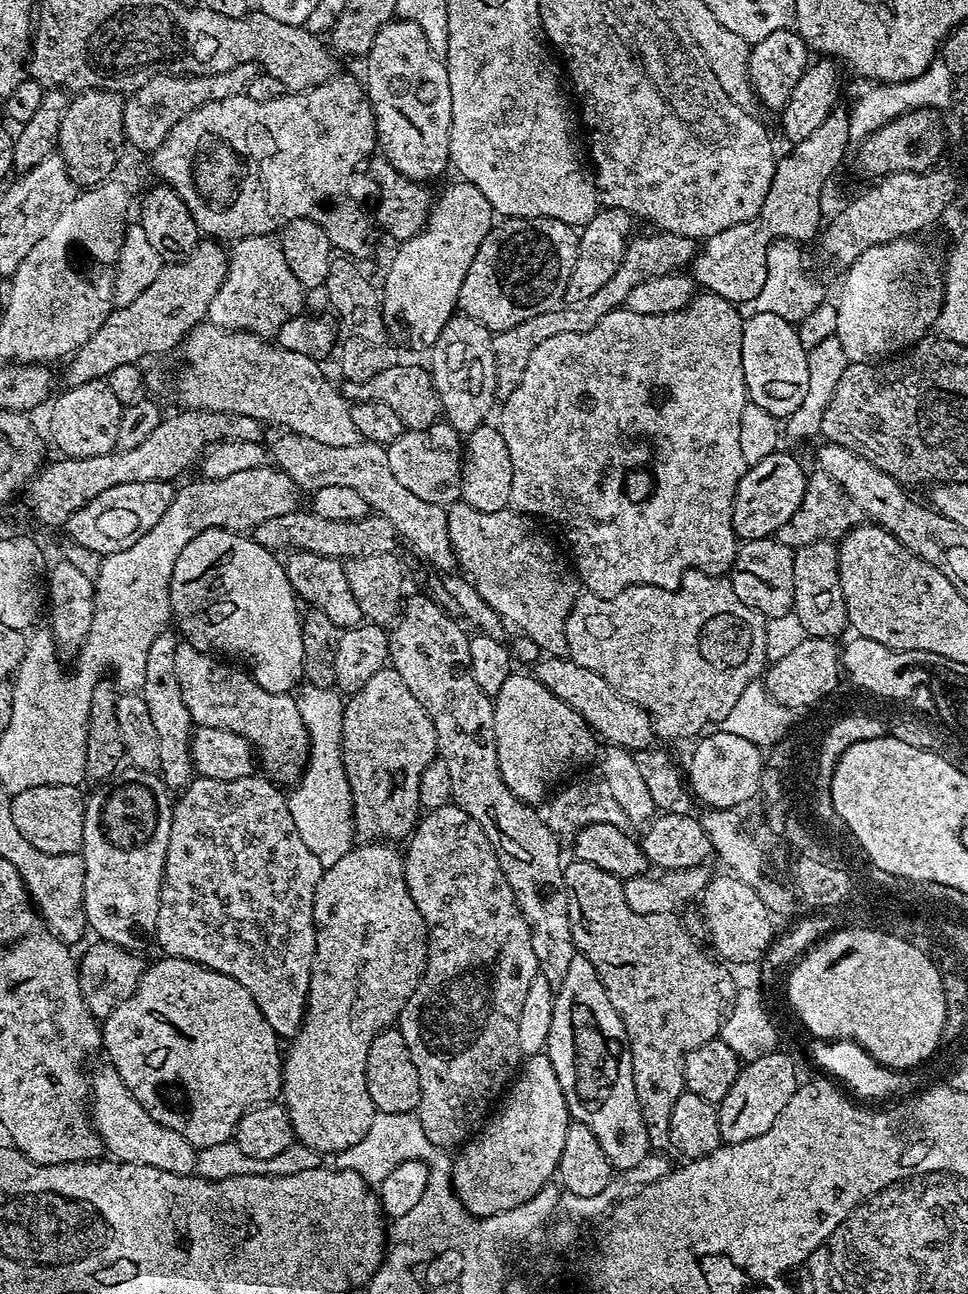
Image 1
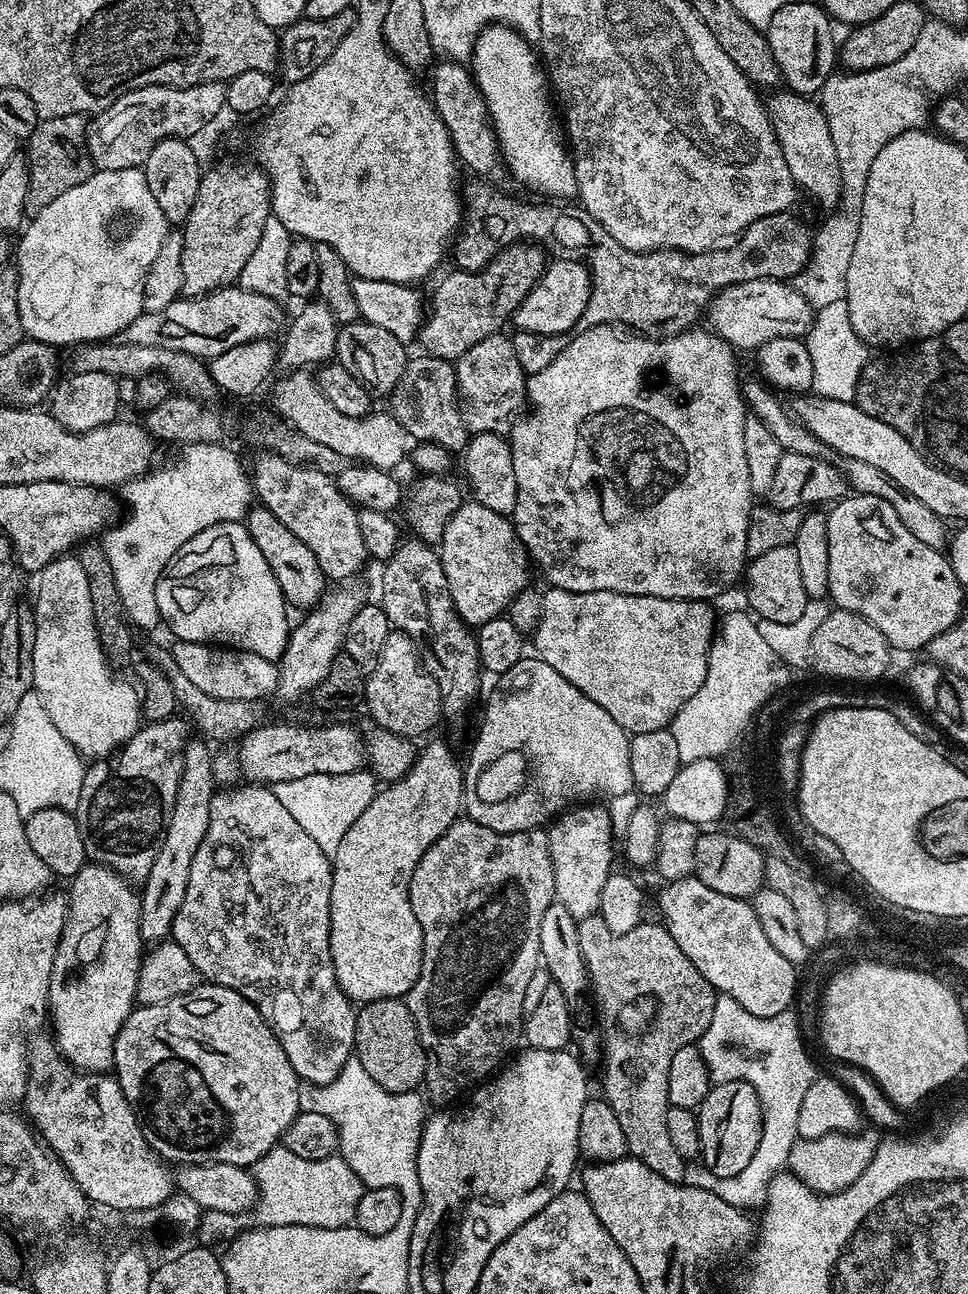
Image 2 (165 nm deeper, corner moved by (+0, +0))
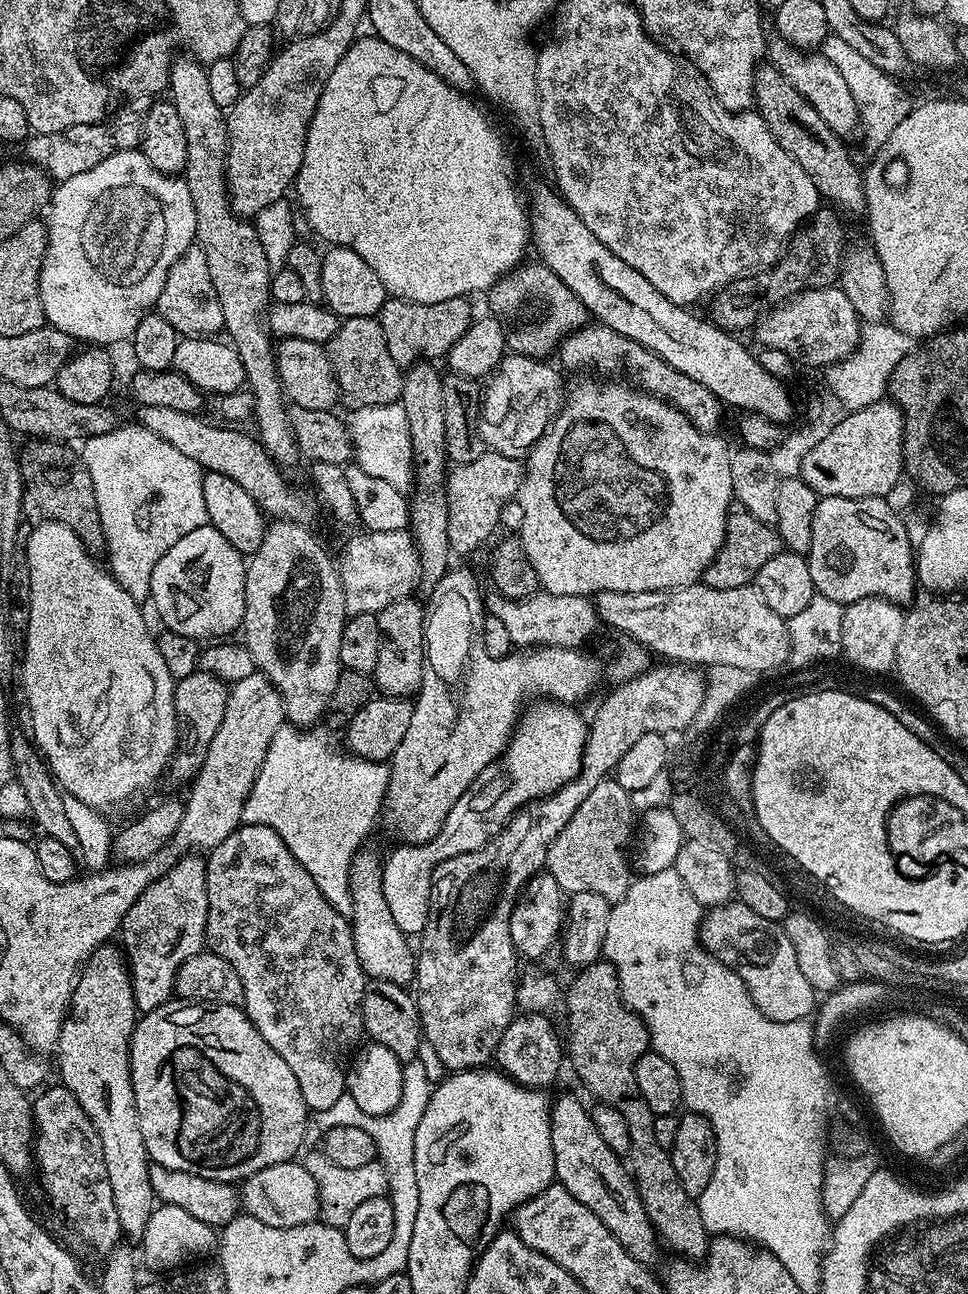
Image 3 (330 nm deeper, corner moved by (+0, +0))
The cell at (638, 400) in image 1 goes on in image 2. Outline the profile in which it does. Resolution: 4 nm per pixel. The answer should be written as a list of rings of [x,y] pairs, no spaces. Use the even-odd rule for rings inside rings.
[[[599,324],[577,331],[571,339],[550,366],[527,377],[526,400],[530,408],[532,404],[532,413],[521,415],[510,429],[514,478],[518,482],[518,502],[510,519],[531,563],[540,567],[551,587],[571,592],[617,592],[667,600],[715,601],[715,596],[722,595],[735,580],[737,583],[745,571],[749,559],[746,530],[750,526],[750,514],[754,511],[754,493],[742,438],[744,423],[750,413],[744,403],[742,376],[736,373],[737,353],[721,336],[711,330],[703,332],[700,326],[693,326],[676,336],[649,338],[620,326]]]

